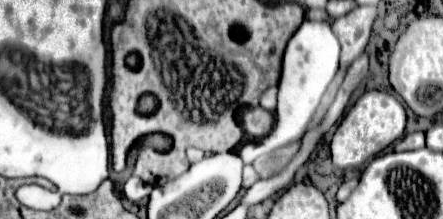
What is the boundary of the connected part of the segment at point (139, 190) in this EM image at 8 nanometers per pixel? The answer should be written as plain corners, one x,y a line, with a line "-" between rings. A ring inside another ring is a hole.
130,177
130,179
126,181
126,185
124,185
124,195
126,195
128,201
140,201
140,199
148,197
150,191
152,191
152,185
148,185
148,183
144,183
144,181
138,183
136,177

